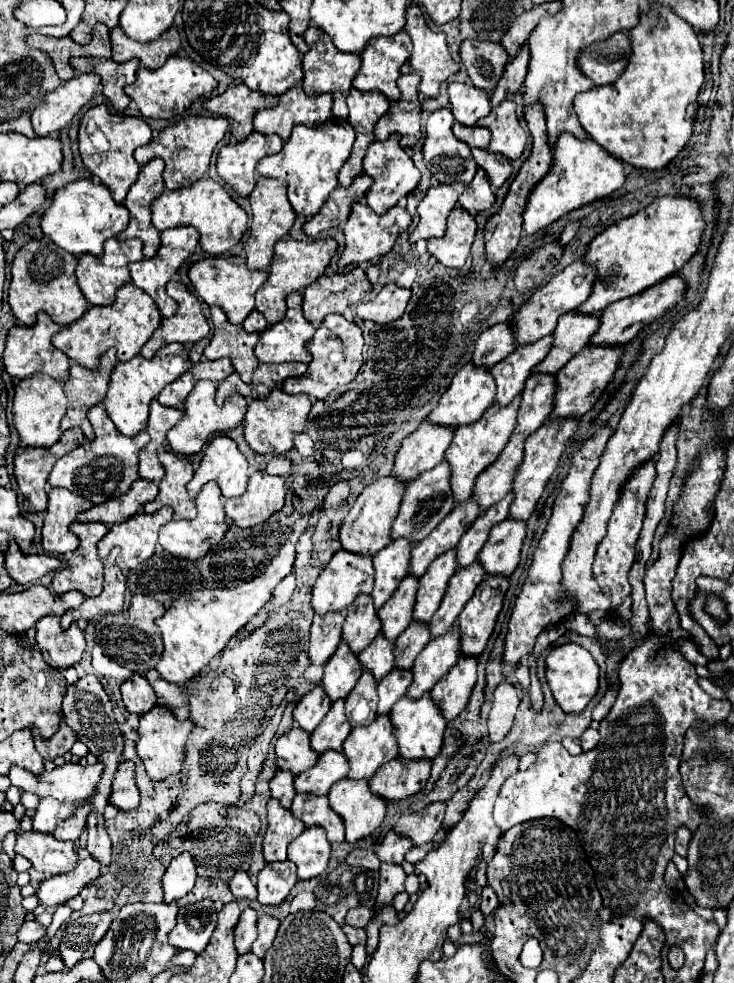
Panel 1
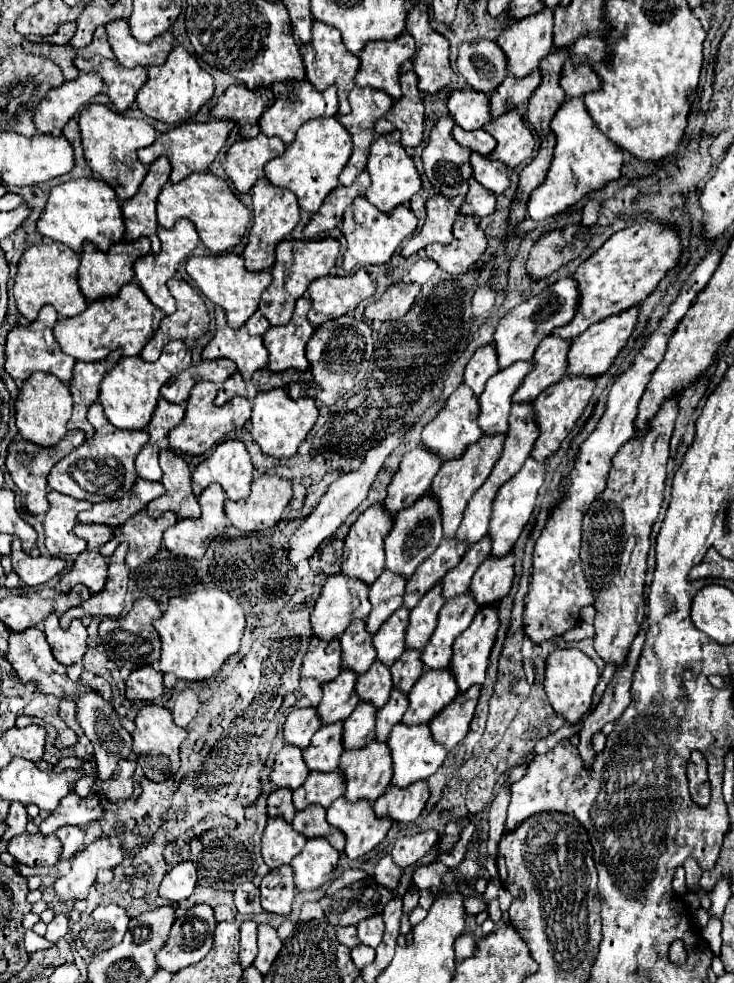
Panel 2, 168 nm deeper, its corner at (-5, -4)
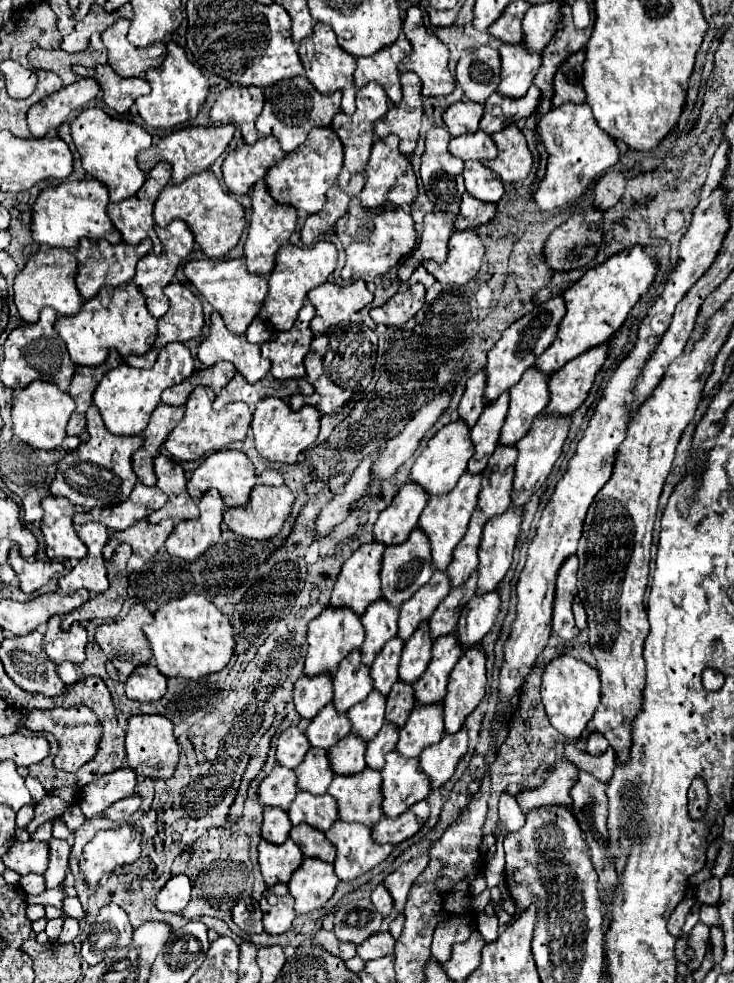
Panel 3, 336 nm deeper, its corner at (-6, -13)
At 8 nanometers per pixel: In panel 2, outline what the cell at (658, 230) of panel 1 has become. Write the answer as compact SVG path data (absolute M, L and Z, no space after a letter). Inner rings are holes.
M643 222L627 226L615 232L589 260L579 264L573 274L573 280L579 286L579 308L567 326L553 330L551 336L573 340L583 334L591 324L605 320L607 316L621 314L637 306L647 298L661 278L677 266L681 256L681 242L673 228L663 228L661 222Z

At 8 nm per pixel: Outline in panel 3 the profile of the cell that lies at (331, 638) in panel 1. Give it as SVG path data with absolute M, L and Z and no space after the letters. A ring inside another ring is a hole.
M302 675L294 685L294 703L296 711L304 719L312 719L326 703L330 703L334 697L332 687L332 675Z

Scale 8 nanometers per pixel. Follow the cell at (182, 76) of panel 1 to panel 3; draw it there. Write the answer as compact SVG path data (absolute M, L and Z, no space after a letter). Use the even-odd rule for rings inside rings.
M168 41L166 47L168 47L166 61L160 67L150 69L146 73L146 81L150 83L152 93L136 99L136 107L138 107L138 113L144 119L144 123L148 127L156 127L156 129L176 127L180 123L194 119L210 93L208 79L202 75L202 71L194 63L188 61L184 49L180 45L176 45L174 41Z

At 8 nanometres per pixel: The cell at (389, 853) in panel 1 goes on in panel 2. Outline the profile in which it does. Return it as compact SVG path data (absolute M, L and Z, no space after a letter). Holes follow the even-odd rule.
M385 856L385 858L381 858L379 864L375 866L375 876L373 876L373 878L375 878L377 884L381 884L381 886L385 886L387 890L395 892L399 880L401 880L401 874L403 874L401 868L397 868L397 866L393 864L391 856Z

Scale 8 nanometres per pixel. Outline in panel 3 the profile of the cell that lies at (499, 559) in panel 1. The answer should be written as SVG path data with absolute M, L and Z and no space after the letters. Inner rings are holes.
M490 591L484 595L472 597L462 609L458 621L458 639L462 645L474 645L492 629L496 615L500 611L500 593Z

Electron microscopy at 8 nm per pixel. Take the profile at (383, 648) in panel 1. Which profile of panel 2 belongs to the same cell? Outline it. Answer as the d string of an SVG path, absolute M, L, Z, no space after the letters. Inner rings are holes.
M375 660L371 668L357 678L355 684L355 692L359 694L359 700L373 704L377 710L381 710L387 704L391 690L393 690L391 672L379 660Z

